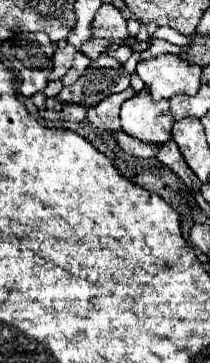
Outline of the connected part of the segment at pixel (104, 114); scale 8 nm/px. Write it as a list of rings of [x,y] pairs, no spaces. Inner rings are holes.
[[[127,88],[127,90],[119,92],[119,94],[113,94],[113,96],[101,100],[101,104],[87,110],[87,120],[93,126],[101,128],[101,130],[121,130],[121,126],[119,126],[119,108],[133,94],[135,94],[135,90]]]

